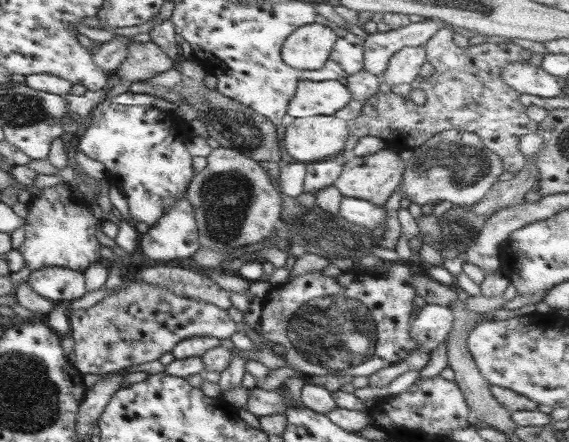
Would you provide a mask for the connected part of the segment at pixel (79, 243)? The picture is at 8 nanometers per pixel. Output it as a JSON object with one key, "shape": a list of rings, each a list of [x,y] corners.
{"shape":[[[63,182],[42,189],[26,204],[28,215],[23,223],[24,240],[17,248],[30,272],[43,268],[63,268],[84,274],[85,269],[98,262],[100,244],[96,240],[96,220],[86,201],[74,198]]]}

